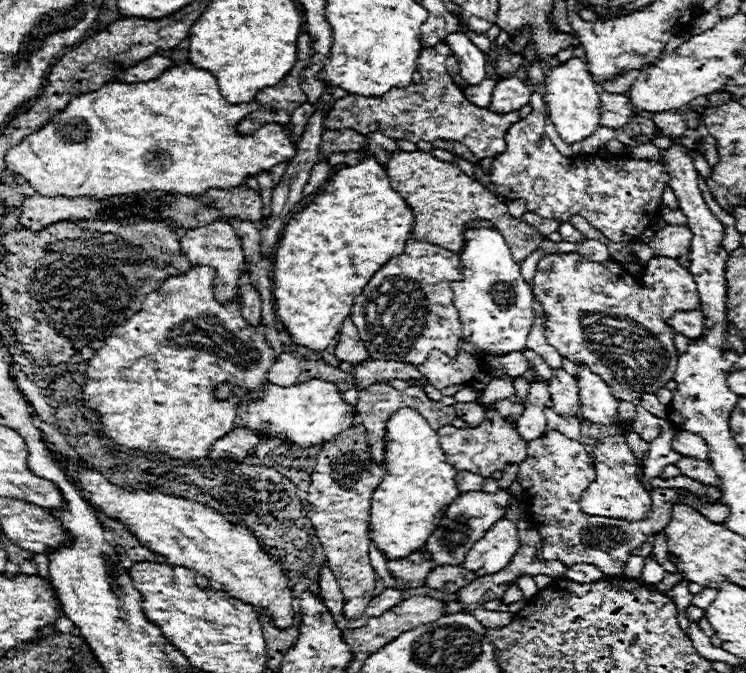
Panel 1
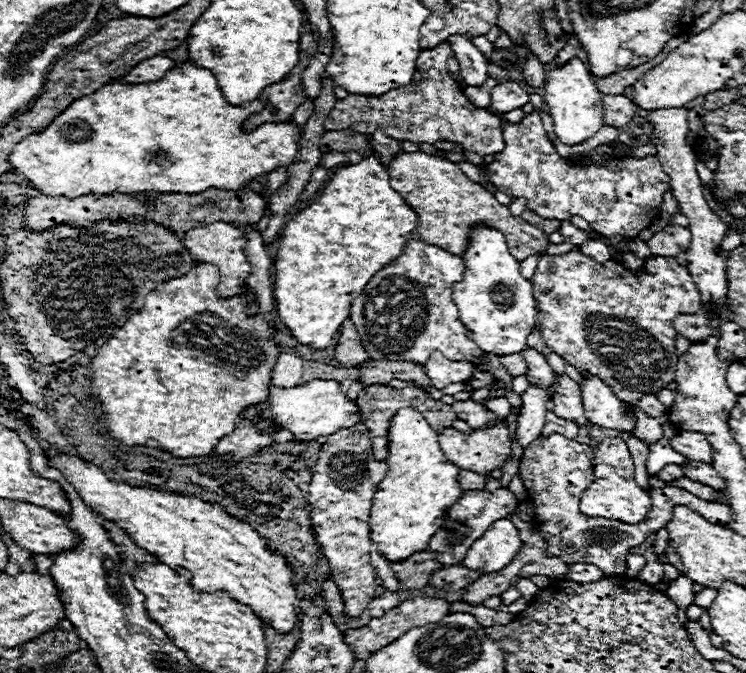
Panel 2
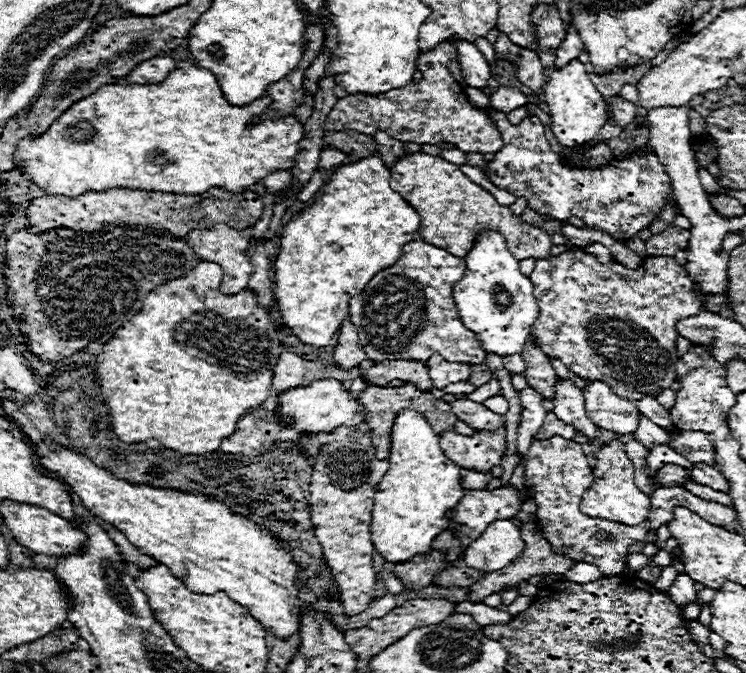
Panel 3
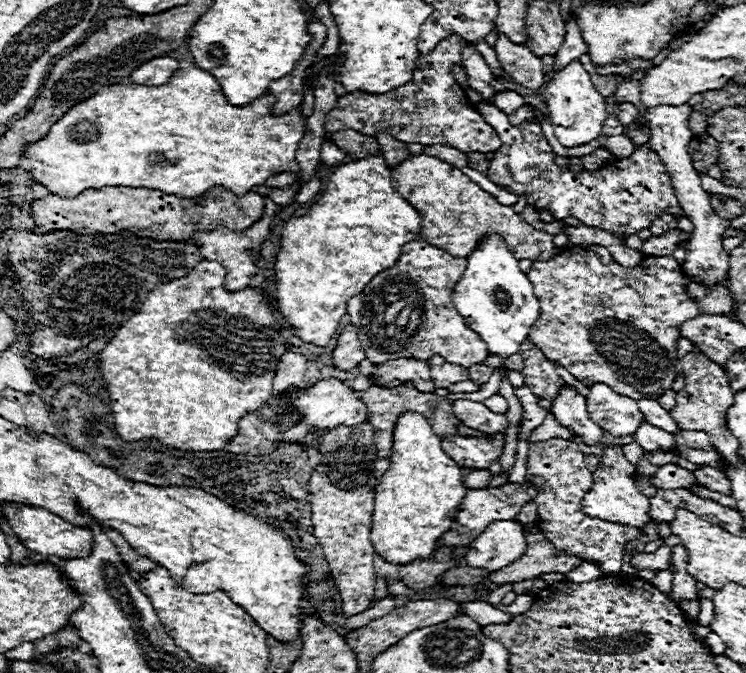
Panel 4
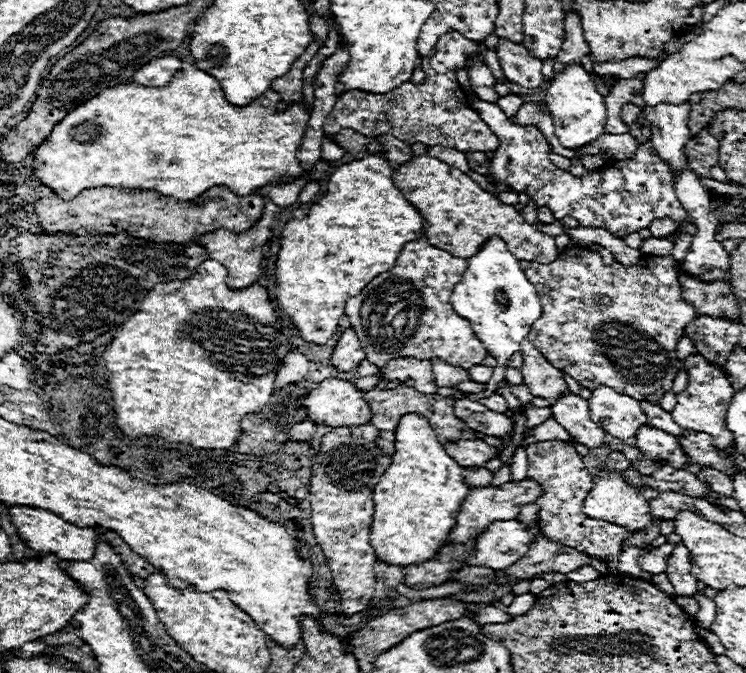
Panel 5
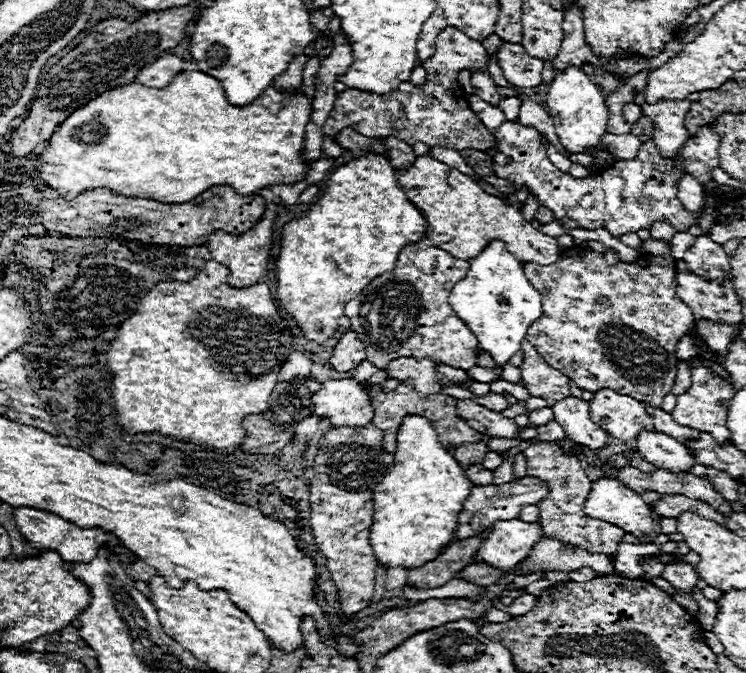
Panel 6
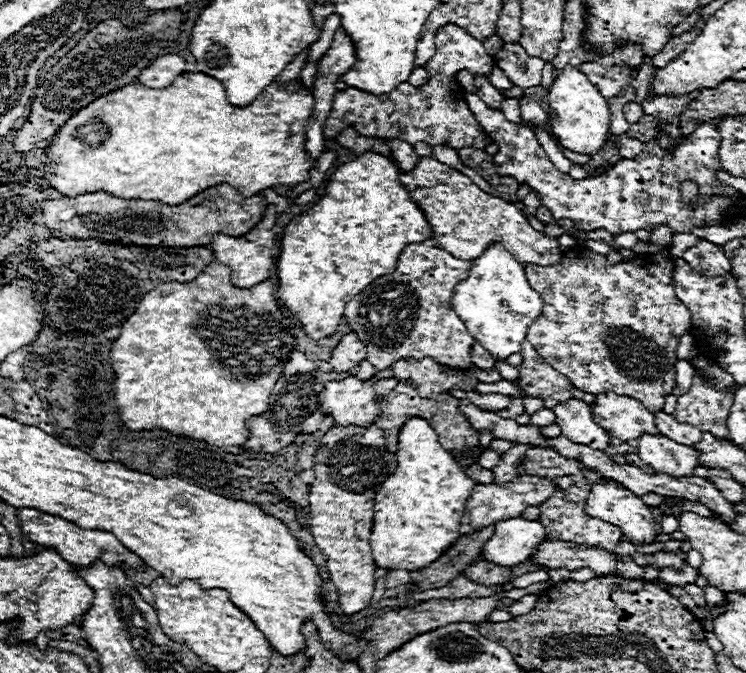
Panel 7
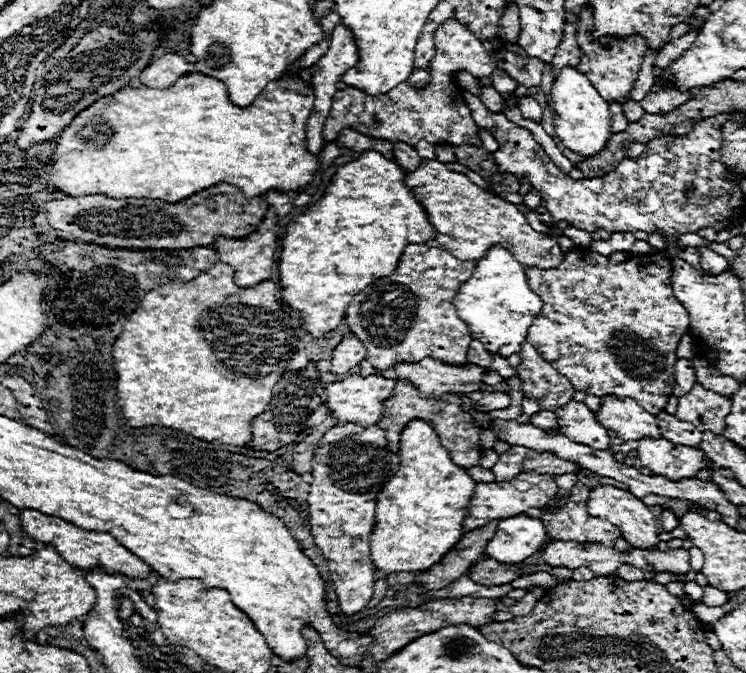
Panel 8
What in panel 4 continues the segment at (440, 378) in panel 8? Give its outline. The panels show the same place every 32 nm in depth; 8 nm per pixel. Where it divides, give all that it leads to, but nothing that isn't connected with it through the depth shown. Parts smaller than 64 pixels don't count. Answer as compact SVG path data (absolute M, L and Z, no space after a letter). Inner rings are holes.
M388 360L384 364L374 366L372 374L374 382L378 386L386 386L392 380L402 380L402 382L412 382L416 388L422 388L422 392L434 392L436 386L430 378L430 364L422 360Z

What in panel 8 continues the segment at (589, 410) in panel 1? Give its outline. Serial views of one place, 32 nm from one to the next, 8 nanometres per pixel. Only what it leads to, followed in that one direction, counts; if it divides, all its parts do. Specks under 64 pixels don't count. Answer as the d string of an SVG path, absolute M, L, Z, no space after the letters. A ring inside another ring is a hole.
M602 396L602 406L594 414L596 420L616 434L620 440L640 440L642 436L658 438L660 430L656 426L656 416L646 412L636 400L632 398L616 398L616 396Z

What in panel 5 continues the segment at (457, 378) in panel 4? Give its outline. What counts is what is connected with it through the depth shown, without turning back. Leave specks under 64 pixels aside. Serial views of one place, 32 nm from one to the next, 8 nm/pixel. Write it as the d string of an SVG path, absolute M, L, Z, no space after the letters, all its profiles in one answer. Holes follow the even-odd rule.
M432 358L432 374L434 374L436 384L440 384L440 386L456 386L458 382L468 380L468 370L446 364L440 358Z

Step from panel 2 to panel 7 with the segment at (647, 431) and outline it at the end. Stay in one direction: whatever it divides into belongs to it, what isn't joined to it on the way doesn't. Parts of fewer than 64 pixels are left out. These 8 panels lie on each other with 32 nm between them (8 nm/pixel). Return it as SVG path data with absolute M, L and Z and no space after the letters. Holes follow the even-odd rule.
M642 434L638 438L638 456L656 472L670 476L692 476L698 464L698 452L690 446L678 444L664 434Z

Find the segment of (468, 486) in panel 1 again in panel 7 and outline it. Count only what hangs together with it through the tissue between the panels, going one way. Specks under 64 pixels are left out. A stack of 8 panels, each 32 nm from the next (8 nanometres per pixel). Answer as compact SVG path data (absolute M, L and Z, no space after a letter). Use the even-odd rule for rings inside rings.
M474 464L474 466L468 466L466 468L466 474L476 482L476 484L492 484L494 482L494 476L492 476L492 470L486 470L482 468L480 464Z

